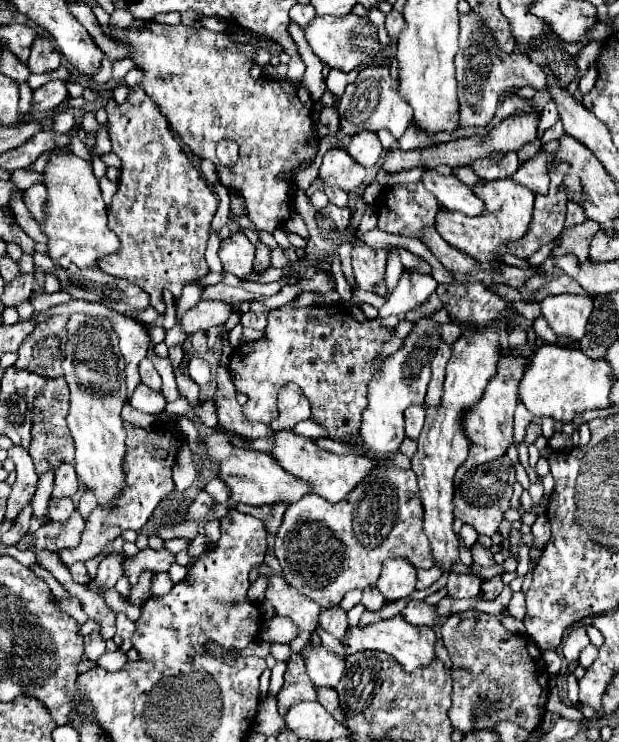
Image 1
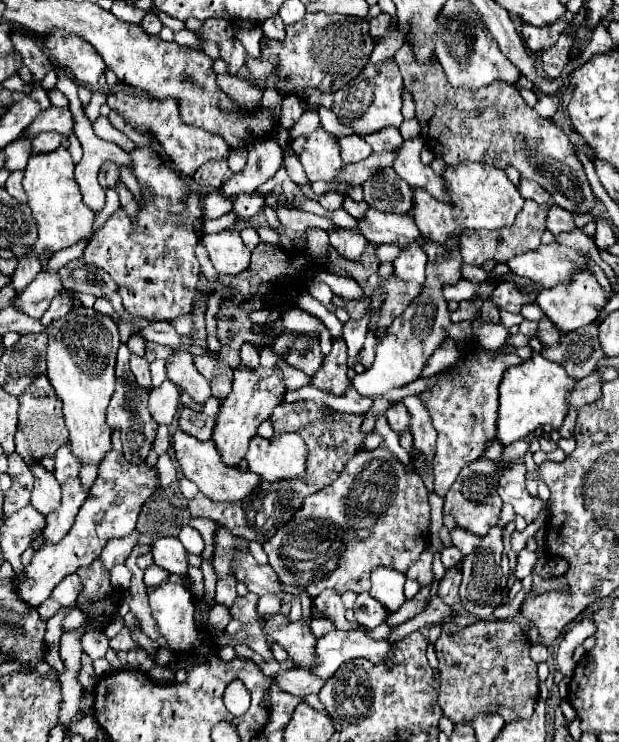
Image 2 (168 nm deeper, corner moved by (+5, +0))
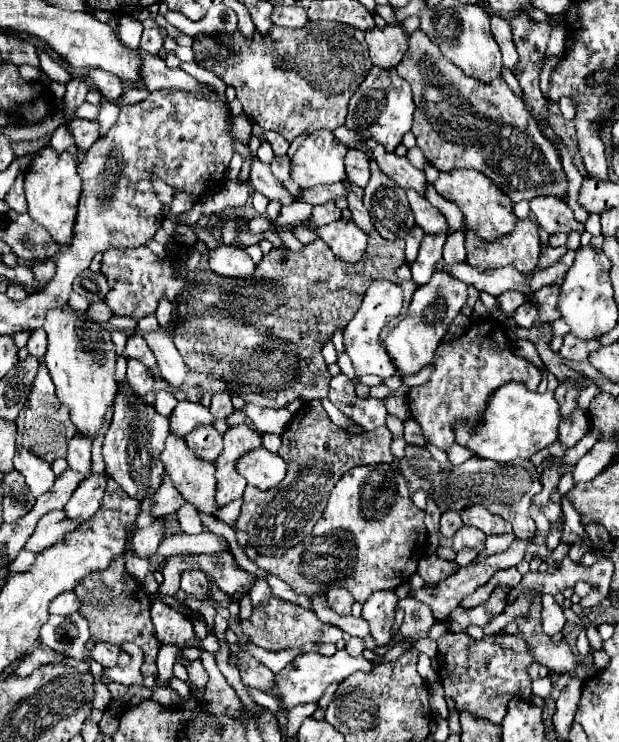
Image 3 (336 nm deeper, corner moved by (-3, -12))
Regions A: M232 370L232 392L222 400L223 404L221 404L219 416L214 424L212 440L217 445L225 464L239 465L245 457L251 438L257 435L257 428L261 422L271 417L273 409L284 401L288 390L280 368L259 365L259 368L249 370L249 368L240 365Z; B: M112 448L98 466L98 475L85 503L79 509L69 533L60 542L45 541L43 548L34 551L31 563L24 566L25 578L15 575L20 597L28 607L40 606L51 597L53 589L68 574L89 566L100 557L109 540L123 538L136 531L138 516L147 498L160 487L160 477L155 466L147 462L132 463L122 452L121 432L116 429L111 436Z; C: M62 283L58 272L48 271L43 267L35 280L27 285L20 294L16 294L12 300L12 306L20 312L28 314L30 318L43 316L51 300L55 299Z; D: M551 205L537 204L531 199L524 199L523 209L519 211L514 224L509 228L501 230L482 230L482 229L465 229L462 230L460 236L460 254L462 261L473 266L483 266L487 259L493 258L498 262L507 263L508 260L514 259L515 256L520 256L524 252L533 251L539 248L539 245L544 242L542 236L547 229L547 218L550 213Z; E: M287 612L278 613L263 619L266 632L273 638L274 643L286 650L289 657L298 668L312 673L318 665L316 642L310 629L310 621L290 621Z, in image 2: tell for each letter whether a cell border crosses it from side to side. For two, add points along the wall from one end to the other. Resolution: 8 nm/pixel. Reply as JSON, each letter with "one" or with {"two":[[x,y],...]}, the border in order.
{"A":"one","B":"one","C":"one","D":"one","E":"one"}

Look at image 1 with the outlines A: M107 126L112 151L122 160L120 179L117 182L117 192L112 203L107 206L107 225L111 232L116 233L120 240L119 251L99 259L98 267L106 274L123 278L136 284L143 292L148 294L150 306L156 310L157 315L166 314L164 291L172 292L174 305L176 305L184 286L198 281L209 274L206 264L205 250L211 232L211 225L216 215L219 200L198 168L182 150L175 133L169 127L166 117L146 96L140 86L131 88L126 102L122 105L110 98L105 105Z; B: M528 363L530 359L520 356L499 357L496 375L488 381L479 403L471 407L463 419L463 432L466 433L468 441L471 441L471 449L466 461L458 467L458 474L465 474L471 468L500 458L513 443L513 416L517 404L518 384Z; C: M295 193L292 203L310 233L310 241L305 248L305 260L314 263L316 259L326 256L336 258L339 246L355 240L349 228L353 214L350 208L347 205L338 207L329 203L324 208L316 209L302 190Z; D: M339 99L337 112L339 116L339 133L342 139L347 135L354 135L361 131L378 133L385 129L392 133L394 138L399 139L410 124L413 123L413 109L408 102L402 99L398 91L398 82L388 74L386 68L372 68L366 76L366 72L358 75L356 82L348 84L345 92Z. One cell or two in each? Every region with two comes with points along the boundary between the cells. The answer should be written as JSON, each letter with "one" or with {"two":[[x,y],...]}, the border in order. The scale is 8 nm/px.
{"A":"one","B":"one","C":"one","D":"one"}

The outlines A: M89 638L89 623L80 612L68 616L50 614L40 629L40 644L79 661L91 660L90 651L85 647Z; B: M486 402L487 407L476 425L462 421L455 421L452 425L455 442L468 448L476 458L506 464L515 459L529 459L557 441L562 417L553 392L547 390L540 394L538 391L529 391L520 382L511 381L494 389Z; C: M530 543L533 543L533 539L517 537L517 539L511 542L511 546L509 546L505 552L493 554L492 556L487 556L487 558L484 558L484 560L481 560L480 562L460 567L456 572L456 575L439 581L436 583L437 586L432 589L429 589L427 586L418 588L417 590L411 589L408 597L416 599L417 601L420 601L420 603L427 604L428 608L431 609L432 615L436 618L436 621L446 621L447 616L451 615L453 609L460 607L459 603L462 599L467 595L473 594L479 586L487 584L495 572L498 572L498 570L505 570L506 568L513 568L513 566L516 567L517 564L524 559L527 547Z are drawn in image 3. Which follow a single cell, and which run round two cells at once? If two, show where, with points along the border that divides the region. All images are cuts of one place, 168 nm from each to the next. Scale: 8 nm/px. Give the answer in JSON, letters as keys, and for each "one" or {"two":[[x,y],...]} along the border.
{"A":"one","B":"one","C":"one"}

